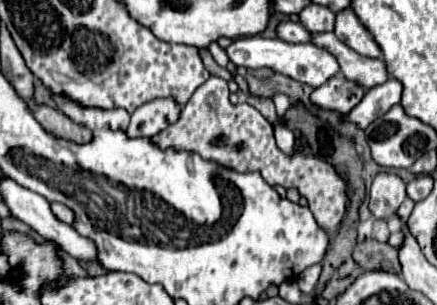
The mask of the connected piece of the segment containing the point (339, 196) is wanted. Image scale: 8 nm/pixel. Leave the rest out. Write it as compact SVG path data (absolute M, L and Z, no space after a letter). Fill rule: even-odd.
M209 77L195 93L193 99L183 107L177 123L169 125L165 131L157 133L153 141L159 147L175 147L199 153L203 159L213 159L235 171L259 171L269 185L281 185L285 189L295 187L303 197L307 197L308 207L313 211L317 223L325 227L331 235L337 231L347 205L347 183L337 173L337 169L311 153L307 141L301 137L303 151L293 151L293 155L283 153L275 145L273 125L249 103L233 105L229 101L227 81L221 77Z

